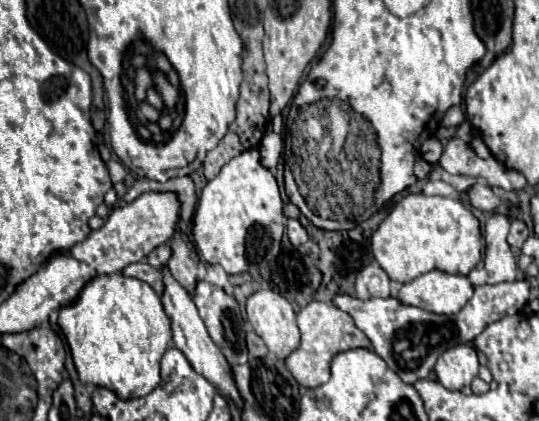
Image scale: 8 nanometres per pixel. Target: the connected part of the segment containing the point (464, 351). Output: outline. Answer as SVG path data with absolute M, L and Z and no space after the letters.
M471 345L451 347L435 363L437 381L449 391L459 391L469 385L477 377L477 371L477 351Z

